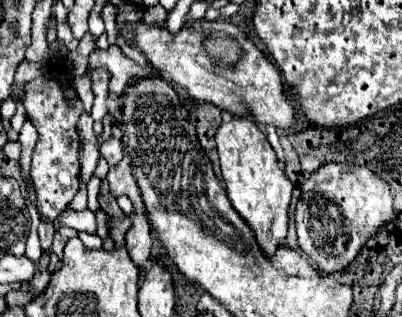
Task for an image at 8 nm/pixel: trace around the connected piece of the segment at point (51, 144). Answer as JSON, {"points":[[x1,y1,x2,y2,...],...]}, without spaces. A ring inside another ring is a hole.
{"points":[[48,76,50,80,32,80,24,88,24,106,28,120,34,124,38,132,38,144,32,154,32,170,30,176,34,180,36,188,36,208,44,222,54,222,62,210,72,202,74,194,80,188,80,162,78,162,78,150,80,150,80,138,78,138,78,118,82,114,82,102,78,106,68,106,64,92,60,88,60,82,54,80,54,76]]}

